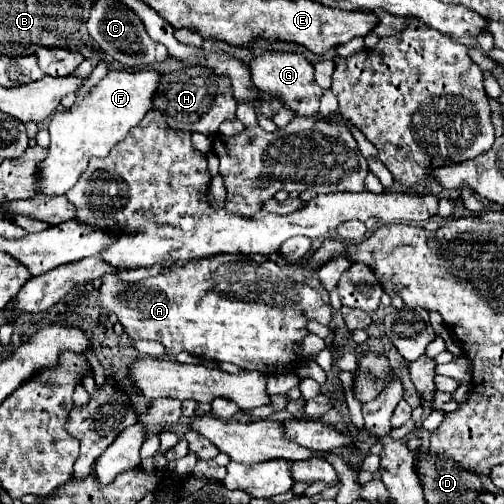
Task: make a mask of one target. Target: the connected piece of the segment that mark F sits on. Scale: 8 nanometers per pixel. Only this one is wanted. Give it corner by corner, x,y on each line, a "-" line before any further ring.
108,72
86,96
78,96
72,108
58,110
50,120
52,142
48,146
48,156
36,166
38,196
62,196
70,186
76,184
78,176
84,172
90,156
108,156
114,144
126,138
128,130
134,128
142,114
152,108
152,94
160,74
148,72

